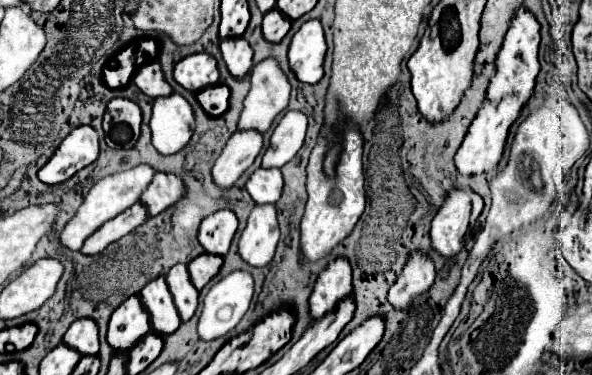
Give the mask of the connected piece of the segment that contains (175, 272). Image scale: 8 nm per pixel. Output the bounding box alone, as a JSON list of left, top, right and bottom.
[165,264,197,322]

